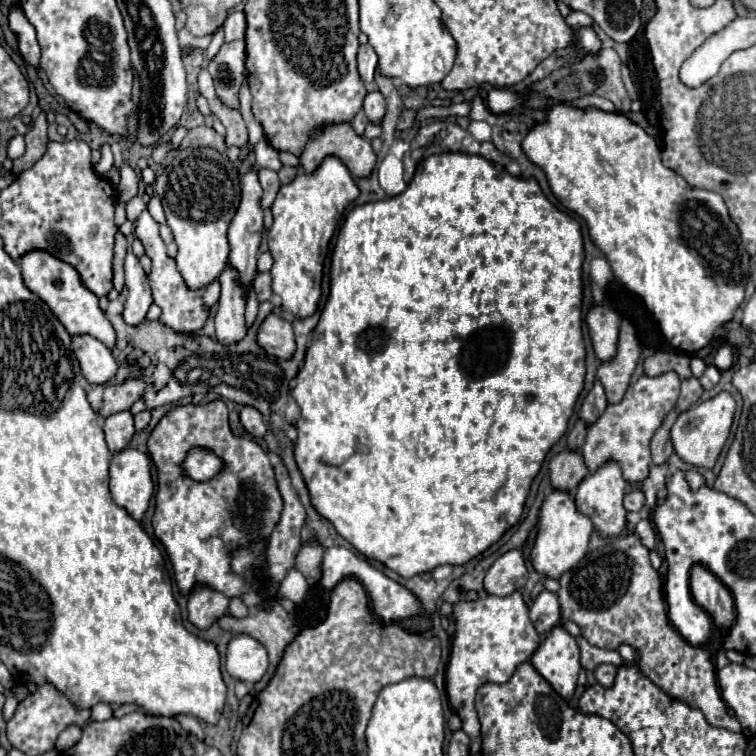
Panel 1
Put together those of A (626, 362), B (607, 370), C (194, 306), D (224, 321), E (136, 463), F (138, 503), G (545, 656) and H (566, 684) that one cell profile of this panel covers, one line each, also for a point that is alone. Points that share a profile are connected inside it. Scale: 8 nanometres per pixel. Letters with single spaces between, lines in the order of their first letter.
A B
C
D
E F
G H

